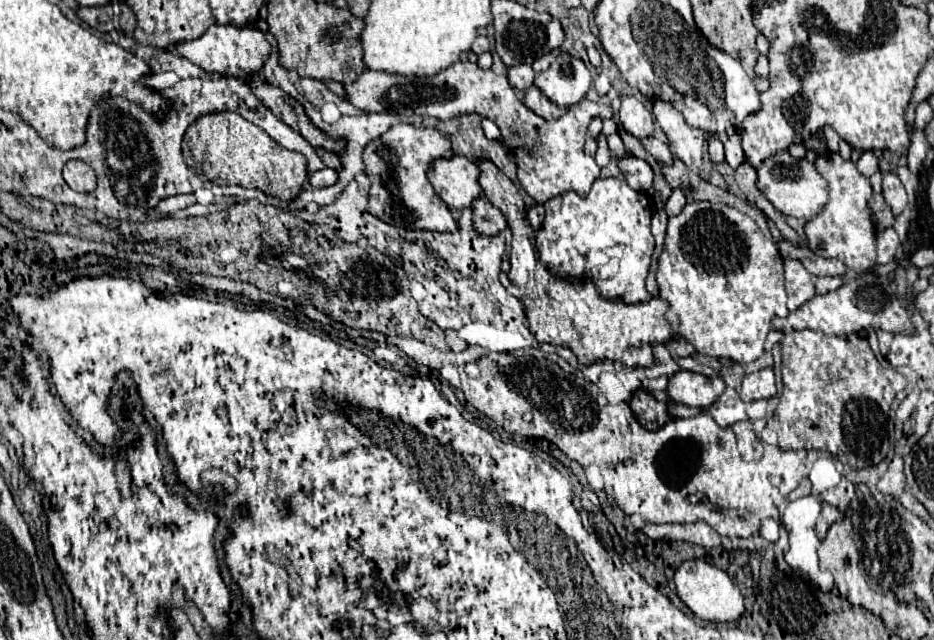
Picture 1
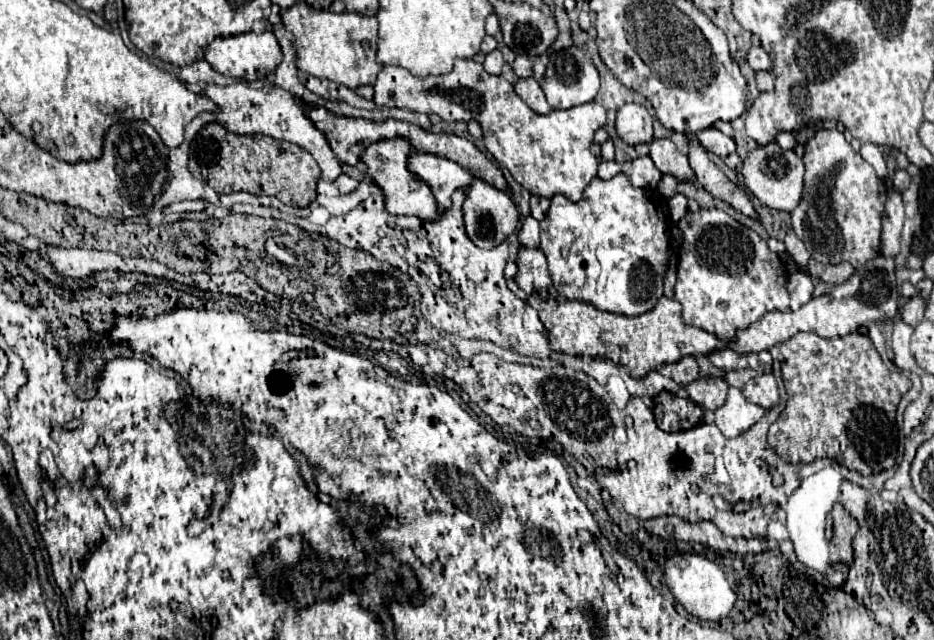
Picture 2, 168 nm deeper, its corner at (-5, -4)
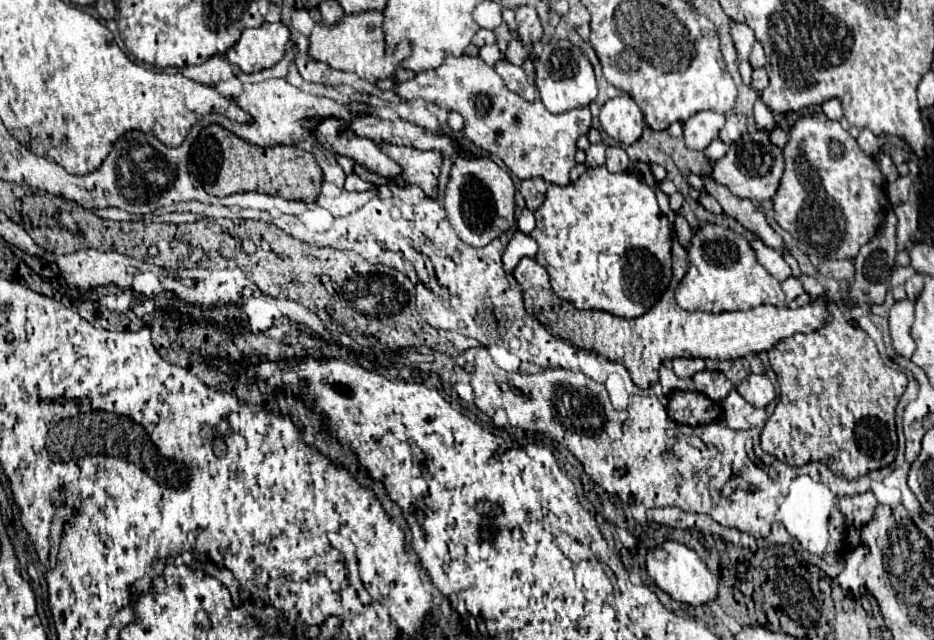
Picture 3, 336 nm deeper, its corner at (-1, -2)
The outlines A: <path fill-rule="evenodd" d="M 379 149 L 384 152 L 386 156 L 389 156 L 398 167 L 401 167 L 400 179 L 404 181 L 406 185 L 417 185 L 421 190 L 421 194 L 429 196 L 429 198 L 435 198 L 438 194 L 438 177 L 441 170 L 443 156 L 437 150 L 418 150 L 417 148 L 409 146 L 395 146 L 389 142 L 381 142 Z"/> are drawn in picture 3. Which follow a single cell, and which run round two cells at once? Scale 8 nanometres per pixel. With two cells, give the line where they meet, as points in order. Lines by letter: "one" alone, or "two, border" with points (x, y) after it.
A: one

